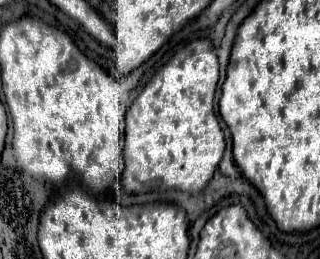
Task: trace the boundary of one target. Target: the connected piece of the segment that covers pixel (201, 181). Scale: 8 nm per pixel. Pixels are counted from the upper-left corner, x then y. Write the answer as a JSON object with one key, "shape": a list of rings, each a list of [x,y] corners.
{"shape":[[[208,39],[194,41],[178,51],[144,87],[126,113],[124,173],[126,193],[178,189],[200,193],[214,177],[226,143],[214,113],[218,57]]]}

